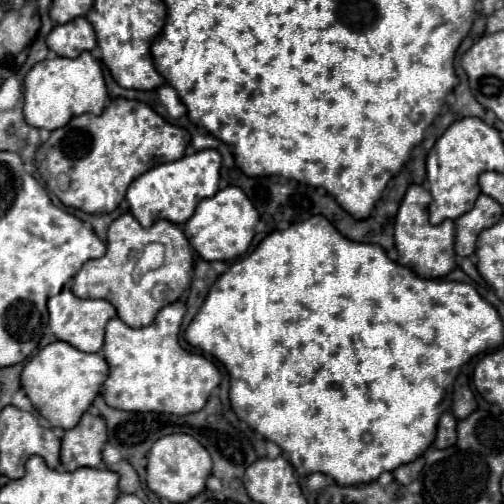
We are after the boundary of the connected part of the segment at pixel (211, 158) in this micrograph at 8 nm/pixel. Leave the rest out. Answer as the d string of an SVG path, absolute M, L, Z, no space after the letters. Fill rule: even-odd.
M204 149L178 161L156 165L150 171L138 175L126 193L132 215L142 227L150 227L158 219L166 219L174 225L184 225L202 199L216 195L220 181L220 161L222 159L216 149Z

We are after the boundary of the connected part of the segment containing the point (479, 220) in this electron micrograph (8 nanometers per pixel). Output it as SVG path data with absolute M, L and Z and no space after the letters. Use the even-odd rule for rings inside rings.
M480 195L472 211L456 219L456 255L468 257L476 249L476 239L480 231L496 225L502 217L502 205L488 195Z

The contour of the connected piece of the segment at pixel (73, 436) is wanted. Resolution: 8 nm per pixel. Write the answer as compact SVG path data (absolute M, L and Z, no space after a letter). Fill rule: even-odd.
M82 415L80 423L62 437L60 459L64 469L98 467L102 463L102 447L106 441L106 421L100 415Z

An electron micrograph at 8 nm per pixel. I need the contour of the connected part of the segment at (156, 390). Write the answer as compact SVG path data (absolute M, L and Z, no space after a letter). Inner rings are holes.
M178 299L162 307L158 317L140 329L128 327L118 317L110 319L102 347L102 355L110 365L110 375L104 381L104 399L110 407L140 413L188 415L206 405L212 389L220 385L222 377L214 361L180 345L178 333L184 313L186 299Z

